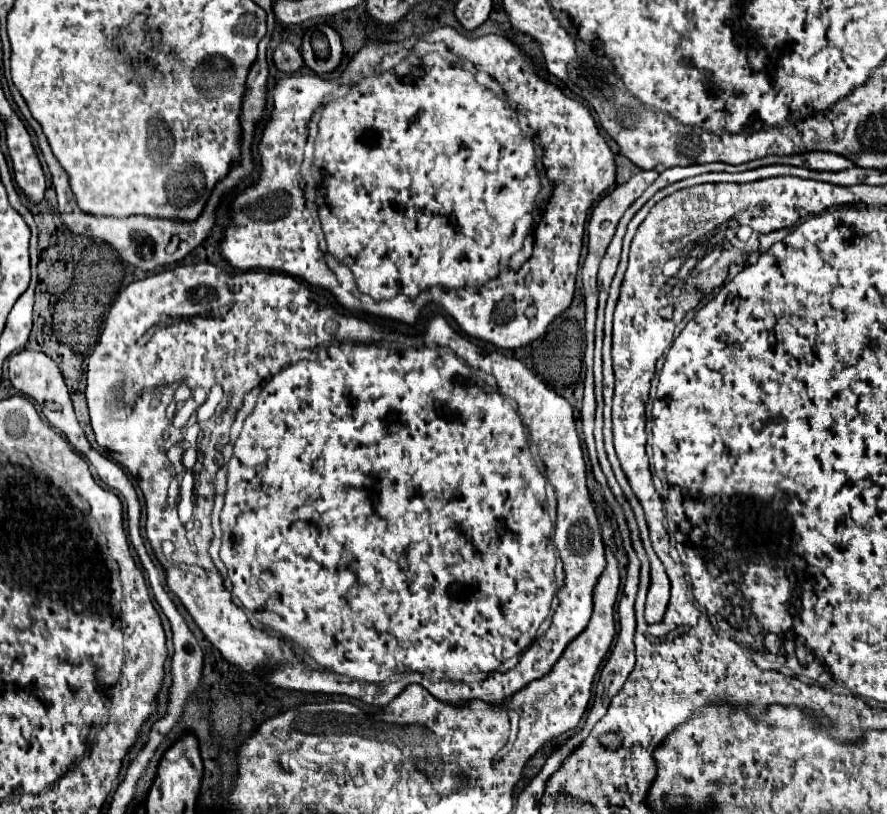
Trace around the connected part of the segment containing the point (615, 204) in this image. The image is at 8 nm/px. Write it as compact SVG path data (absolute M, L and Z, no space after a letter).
M651 169L651 171L641 171L641 173L633 175L627 183L617 185L611 193L607 193L607 195L595 205L595 209L593 209L593 213L591 213L591 219L589 219L589 253L587 253L583 271L581 271L581 277L585 277L585 281L583 281L583 289L585 289L585 291L597 291L597 285L595 285L597 269L599 269L599 263L601 263L601 259L603 259L603 255L605 255L605 251L607 251L611 239L613 239L613 235L615 235L615 225L619 223L619 219L623 217L623 213L627 211L627 207L629 207L657 177L659 177L659 173L653 171L653 169Z

